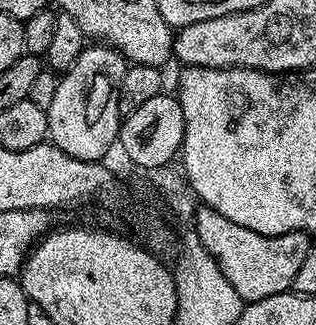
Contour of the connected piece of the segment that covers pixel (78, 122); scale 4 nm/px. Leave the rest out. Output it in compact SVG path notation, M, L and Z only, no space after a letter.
M100 42L90 43L75 58L75 62L66 72L60 73L55 86L55 98L51 98L51 106L47 109L49 113L48 139L63 154L71 154L71 158L80 160L104 161L109 147L116 145L119 140L119 129L123 117L119 114L117 105L117 88L123 82L123 74L127 67L127 61L120 52L109 47L108 44Z

